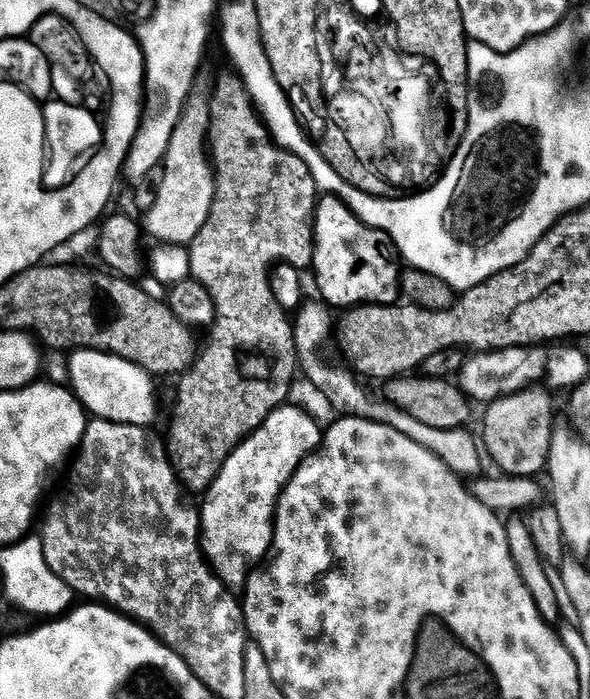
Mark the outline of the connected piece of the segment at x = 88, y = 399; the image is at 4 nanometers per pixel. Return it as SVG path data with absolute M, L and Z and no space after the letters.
M76 350L71 353L68 360L68 380L70 391L80 405L84 407L85 413L94 413L95 419L109 420L119 424L129 424L147 429L148 424L156 420L156 388L153 377L144 372L138 366L126 362L122 358L112 356L108 352L90 352L87 350Z

